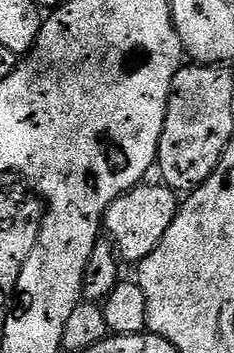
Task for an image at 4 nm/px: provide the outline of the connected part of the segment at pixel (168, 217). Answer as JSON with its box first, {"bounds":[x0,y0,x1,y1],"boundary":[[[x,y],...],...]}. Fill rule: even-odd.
{"bounds":[103,184,178,264],"boundary":[[[141,184],[133,190],[127,190],[122,196],[118,196],[118,200],[110,204],[110,208],[104,214],[103,229],[115,246],[117,255],[125,263],[138,264],[143,258],[150,256],[154,248],[158,248],[162,236],[166,236],[166,228],[170,228],[178,209],[177,195],[167,186],[148,185]]]}

